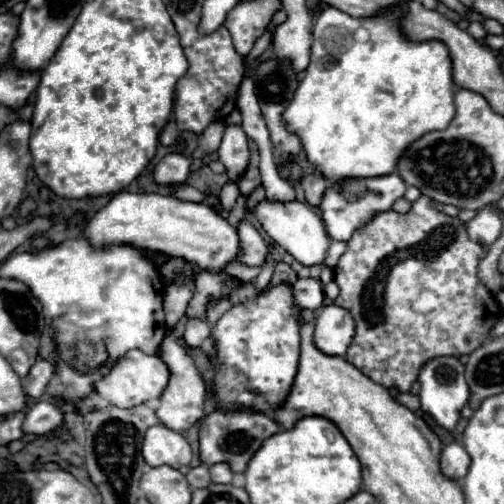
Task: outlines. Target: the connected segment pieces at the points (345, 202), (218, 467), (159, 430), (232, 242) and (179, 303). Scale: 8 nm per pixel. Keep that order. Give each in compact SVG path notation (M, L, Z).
M398 173L384 175L384 177L368 177L368 179L346 179L340 185L332 185L326 189L322 203L320 203L320 213L326 223L326 231L330 239L334 241L348 241L352 233L362 227L362 223L370 221L376 213L388 211L396 199L400 199L406 191L406 183Z
M216 463L216 465L210 465L210 477L212 477L212 483L230 483L232 471L226 463Z
M164 425L150 427L142 445L142 455L150 467L168 465L174 469L188 465L192 459L188 441Z
M158 193L114 195L114 199L86 223L82 235L90 239L94 247L134 245L154 249L170 257L180 257L208 271L224 271L224 267L228 263L234 263L236 257L242 253L236 227L232 227L224 217L220 217L212 207Z
M170 283L166 287L166 293L164 293L164 313L166 313L166 327L172 329L178 319L184 315L190 299L192 299L192 293L194 293L194 285L192 283L186 283L186 285L176 285L176 283Z

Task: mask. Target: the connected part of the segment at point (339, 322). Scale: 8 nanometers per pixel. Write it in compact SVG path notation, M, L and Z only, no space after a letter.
M338 305L322 307L316 319L314 343L326 355L346 355L356 335L356 323L350 311Z

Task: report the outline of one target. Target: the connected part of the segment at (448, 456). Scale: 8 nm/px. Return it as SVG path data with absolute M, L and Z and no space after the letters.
M450 443L442 449L442 457L440 457L440 469L444 473L444 477L454 479L454 481L462 481L468 473L470 467L470 455L466 453L466 449L458 443Z

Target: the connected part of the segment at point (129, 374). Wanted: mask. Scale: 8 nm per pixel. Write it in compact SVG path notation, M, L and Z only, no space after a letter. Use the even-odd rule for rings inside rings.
M134 349L128 351L122 359L118 359L118 363L110 369L110 373L102 381L98 381L96 389L102 399L114 403L116 407L136 407L146 401L156 401L164 393L168 379L170 379L170 369L160 357L146 355Z

